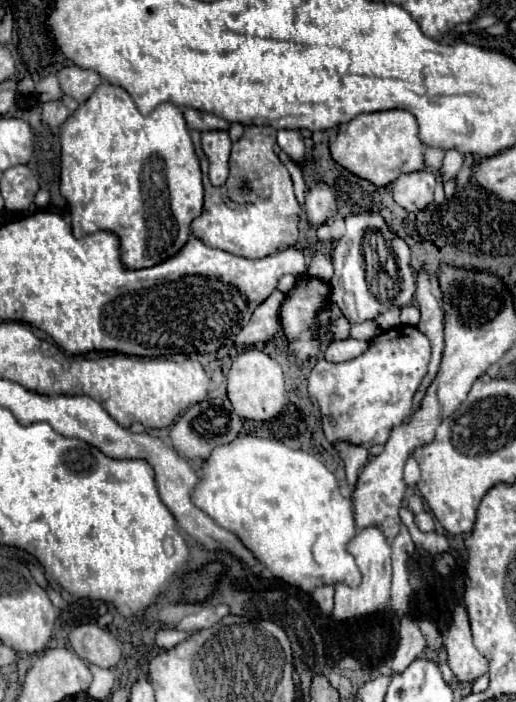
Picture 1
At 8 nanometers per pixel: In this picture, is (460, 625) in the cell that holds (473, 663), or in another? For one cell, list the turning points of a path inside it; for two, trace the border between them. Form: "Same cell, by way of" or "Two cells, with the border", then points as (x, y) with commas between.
Same cell, by way of (466, 644)

